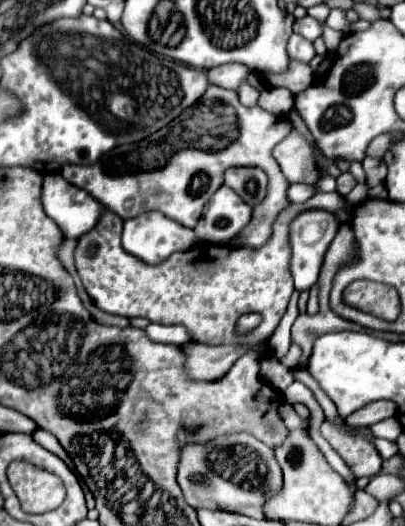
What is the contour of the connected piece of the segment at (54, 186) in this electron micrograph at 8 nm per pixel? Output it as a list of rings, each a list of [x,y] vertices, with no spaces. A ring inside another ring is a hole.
[[[59,172],[45,174],[41,202],[45,214],[61,228],[65,238],[79,238],[89,232],[101,214],[101,204],[85,190],[65,182]]]

